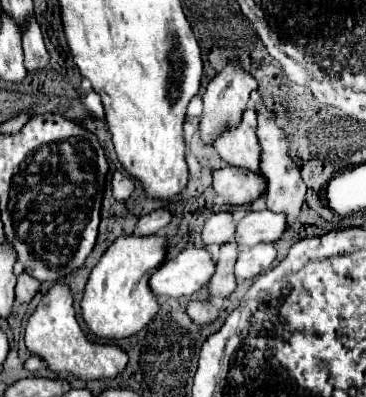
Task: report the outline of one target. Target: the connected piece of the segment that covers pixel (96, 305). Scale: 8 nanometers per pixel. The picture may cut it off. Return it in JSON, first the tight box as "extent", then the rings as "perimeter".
{"extent":[81,235,169,339],"perimeter":[[[121,235],[117,237],[99,263],[93,267],[81,301],[83,319],[93,335],[103,339],[123,339],[139,333],[159,311],[157,295],[149,289],[149,277],[165,261],[169,247],[167,237],[159,235]]]}

